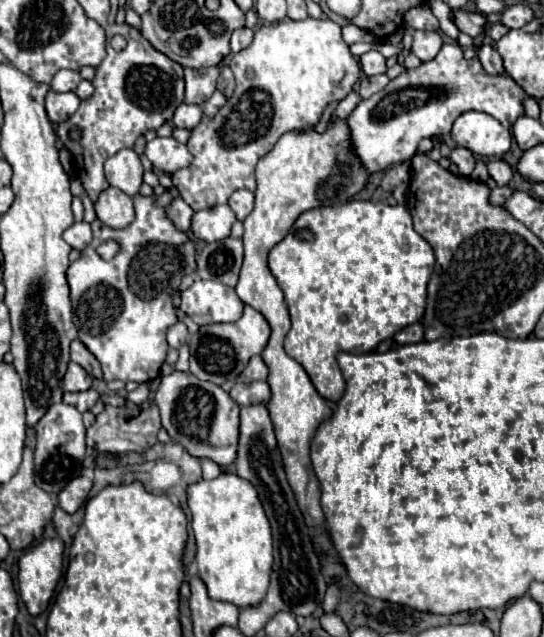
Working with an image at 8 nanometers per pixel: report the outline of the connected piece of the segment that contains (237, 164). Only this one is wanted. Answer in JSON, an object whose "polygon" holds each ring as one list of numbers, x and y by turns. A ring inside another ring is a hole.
{"polygon":[[310,16,300,22,286,18,276,24,264,24,256,30,252,44,242,52,234,54,230,68,236,76,236,90,232,98,220,108,214,118,204,116,200,126,192,130,188,150,194,160,188,168,182,168,172,174,174,186,192,210,204,210,216,204,226,204,230,194,242,188,254,192,256,162,272,150,276,140,286,132,306,132,316,126,326,106,346,98,360,78,360,66,350,54,350,46,342,40,340,24,332,20,314,20]]}

